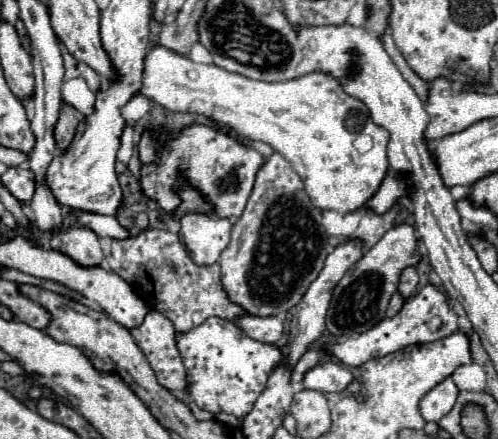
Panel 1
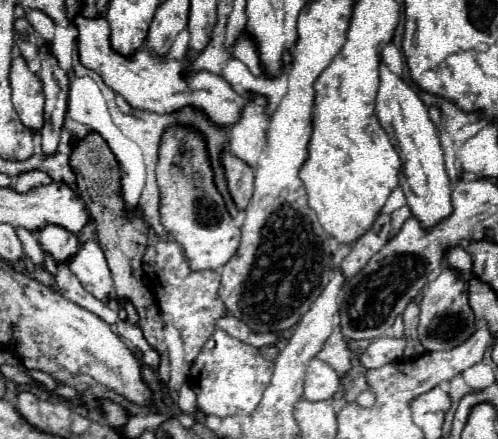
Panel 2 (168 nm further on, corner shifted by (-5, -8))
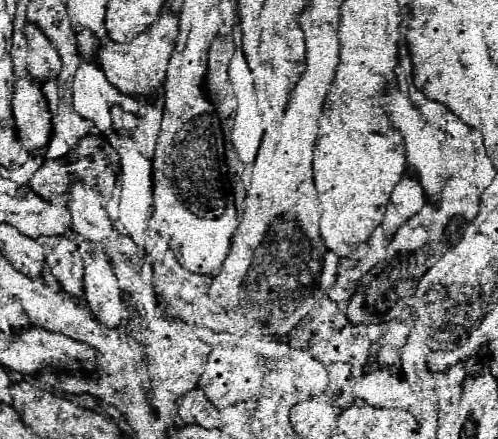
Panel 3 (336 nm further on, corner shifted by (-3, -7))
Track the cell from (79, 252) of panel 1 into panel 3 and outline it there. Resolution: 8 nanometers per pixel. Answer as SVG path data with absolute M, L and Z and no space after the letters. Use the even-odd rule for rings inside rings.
M92 255L84 265L82 295L90 311L108 327L116 325L120 319L120 299L118 281L104 255Z

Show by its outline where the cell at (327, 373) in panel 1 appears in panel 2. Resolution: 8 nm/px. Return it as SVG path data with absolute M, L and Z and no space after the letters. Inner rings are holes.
M312 358L306 368L304 380L304 398L310 402L330 400L340 390L340 376L328 364L318 358Z

